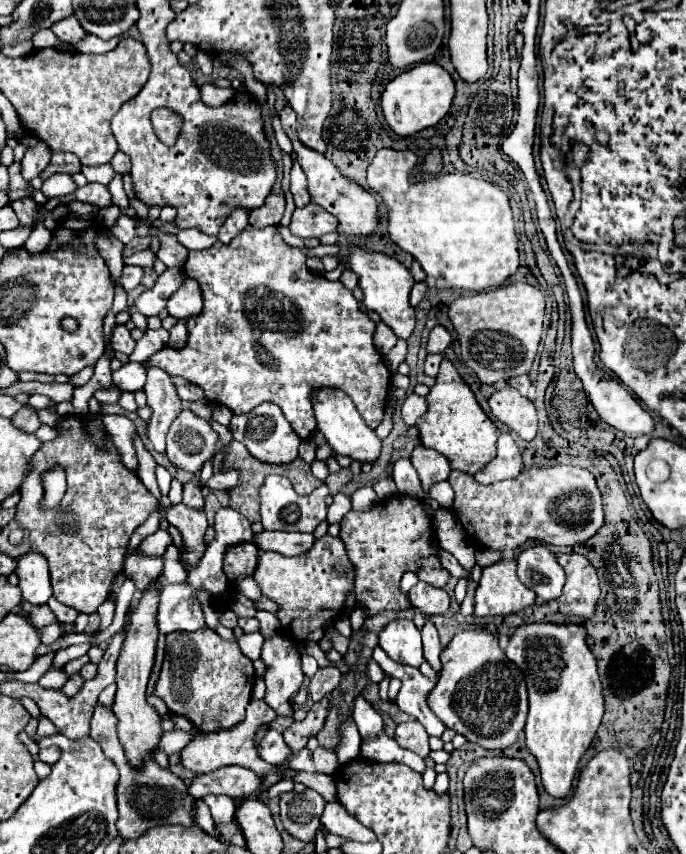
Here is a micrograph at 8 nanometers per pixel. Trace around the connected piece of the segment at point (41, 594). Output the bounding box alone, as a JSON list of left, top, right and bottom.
[16,554,52,606]

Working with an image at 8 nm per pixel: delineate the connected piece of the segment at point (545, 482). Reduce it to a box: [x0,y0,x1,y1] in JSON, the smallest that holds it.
[448,466,604,550]

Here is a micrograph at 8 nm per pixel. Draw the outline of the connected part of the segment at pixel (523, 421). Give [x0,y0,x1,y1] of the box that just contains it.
[490,386,538,442]

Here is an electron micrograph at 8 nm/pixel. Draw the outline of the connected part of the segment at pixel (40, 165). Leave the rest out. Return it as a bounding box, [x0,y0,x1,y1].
[22,138,50,180]

